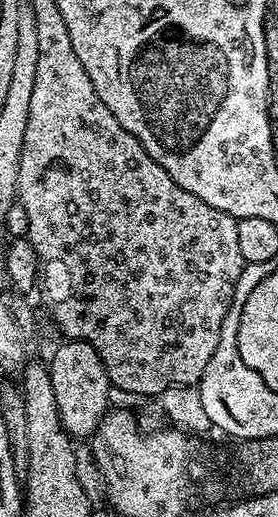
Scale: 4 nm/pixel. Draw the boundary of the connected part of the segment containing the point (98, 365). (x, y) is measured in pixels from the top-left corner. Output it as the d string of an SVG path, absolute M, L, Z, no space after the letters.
M69 339L61 343L63 345L51 355L50 361L48 360L52 392L56 395L56 407L60 411L62 426L71 437L90 439L93 438L99 423L111 408L112 386L96 347L92 347L86 341Z

